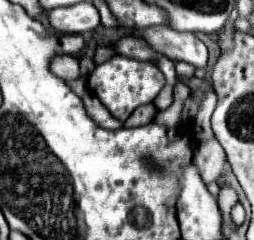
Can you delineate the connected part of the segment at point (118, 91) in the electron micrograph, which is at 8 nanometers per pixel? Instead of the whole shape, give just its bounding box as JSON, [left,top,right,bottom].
[89,56,165,122]

